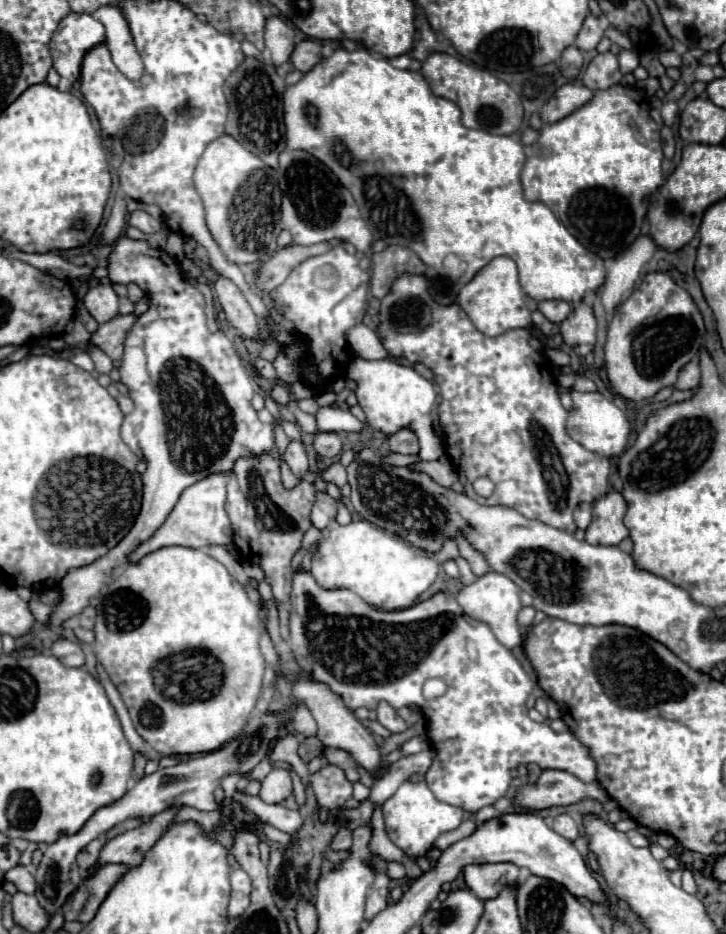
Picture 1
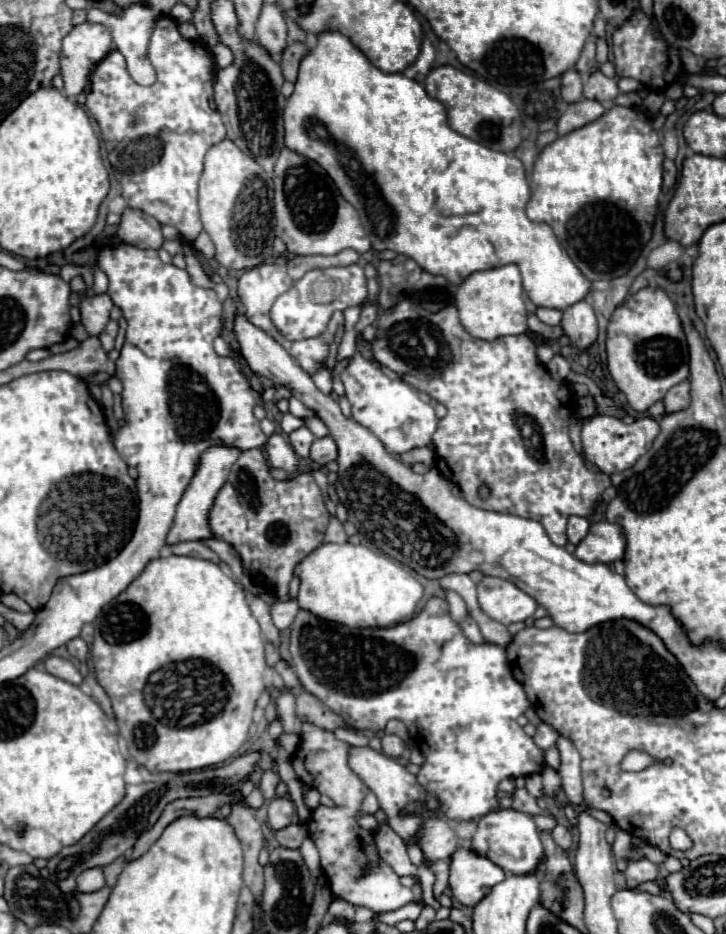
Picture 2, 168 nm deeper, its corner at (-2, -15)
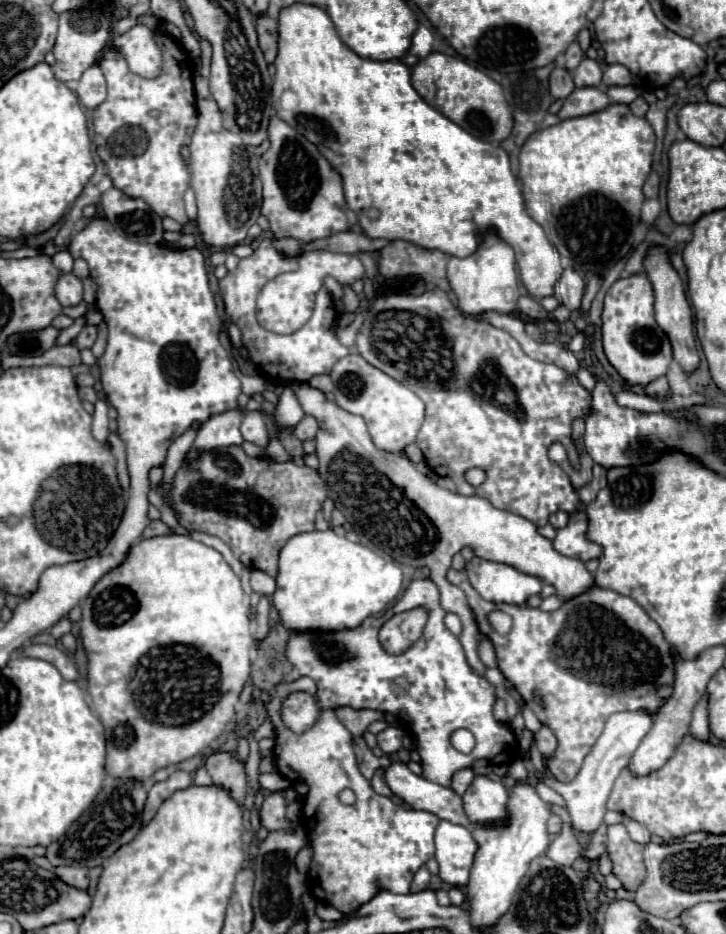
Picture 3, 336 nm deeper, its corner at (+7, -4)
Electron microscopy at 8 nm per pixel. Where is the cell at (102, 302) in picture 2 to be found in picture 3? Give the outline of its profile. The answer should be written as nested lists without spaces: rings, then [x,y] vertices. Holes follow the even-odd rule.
[[[62,274],[54,284],[54,294],[64,308],[76,306],[82,302],[82,282],[74,274]]]

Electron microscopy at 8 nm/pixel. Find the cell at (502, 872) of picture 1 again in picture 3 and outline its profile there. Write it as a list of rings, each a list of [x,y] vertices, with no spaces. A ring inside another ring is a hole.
[[[440,820],[434,834],[440,878],[450,886],[466,886],[476,854],[476,842],[468,828]]]

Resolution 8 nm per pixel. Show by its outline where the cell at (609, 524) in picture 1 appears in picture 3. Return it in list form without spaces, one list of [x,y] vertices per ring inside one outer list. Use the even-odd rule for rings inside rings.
[[[582,510],[572,512],[568,524],[564,528],[556,530],[556,538],[552,540],[554,550],[560,552],[562,556],[576,558],[582,562],[598,558],[602,554],[602,548],[586,538],[586,528],[588,528],[586,512],[582,512]]]

